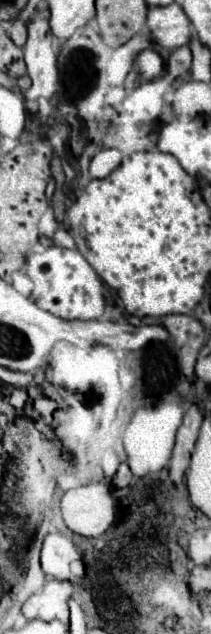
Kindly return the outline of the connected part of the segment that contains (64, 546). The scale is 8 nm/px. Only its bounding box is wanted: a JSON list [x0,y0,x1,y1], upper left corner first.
[40,534,82,582]

